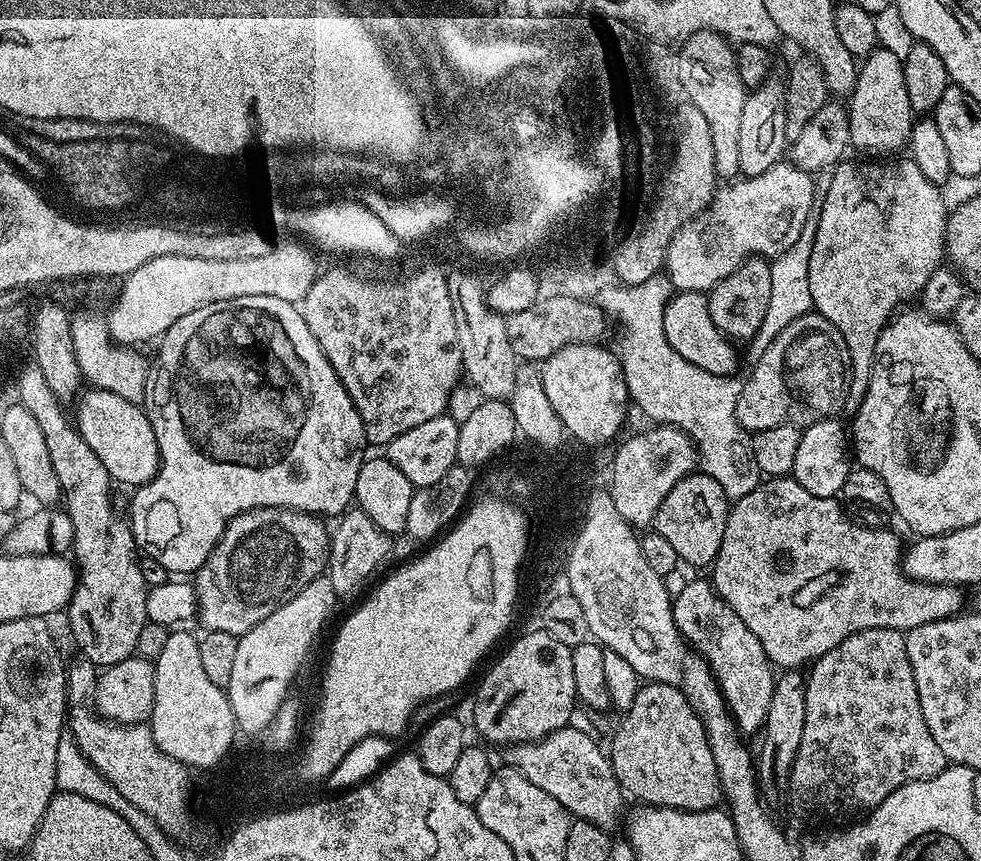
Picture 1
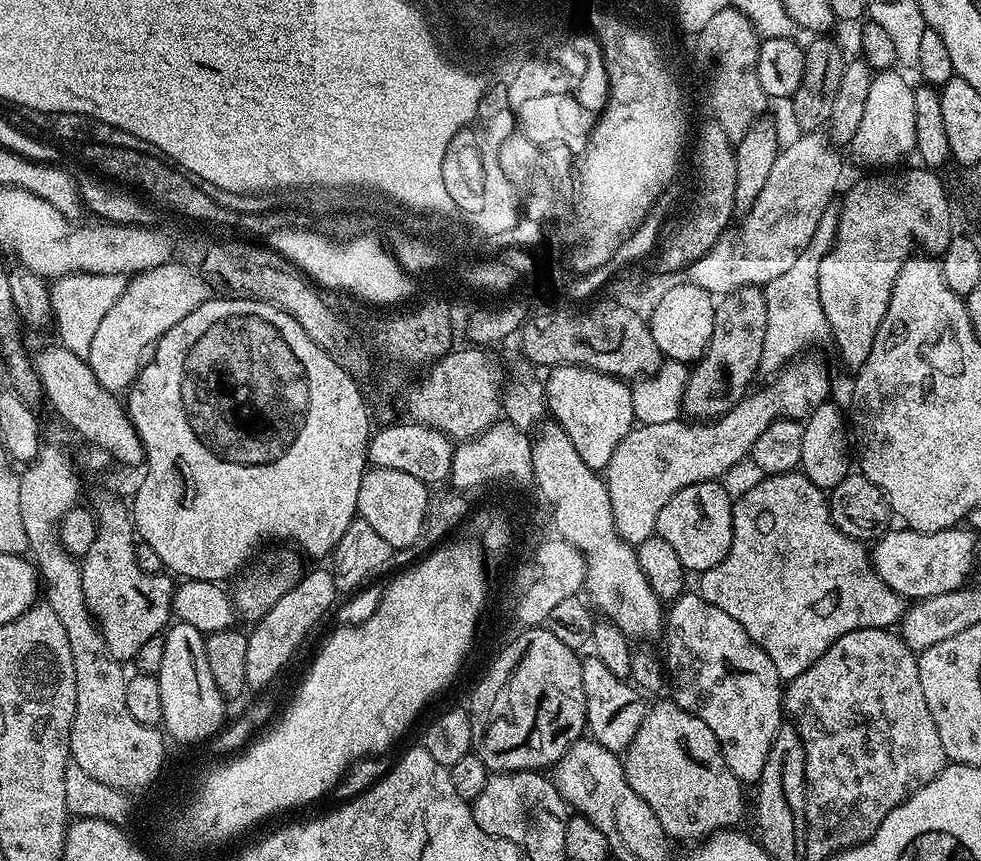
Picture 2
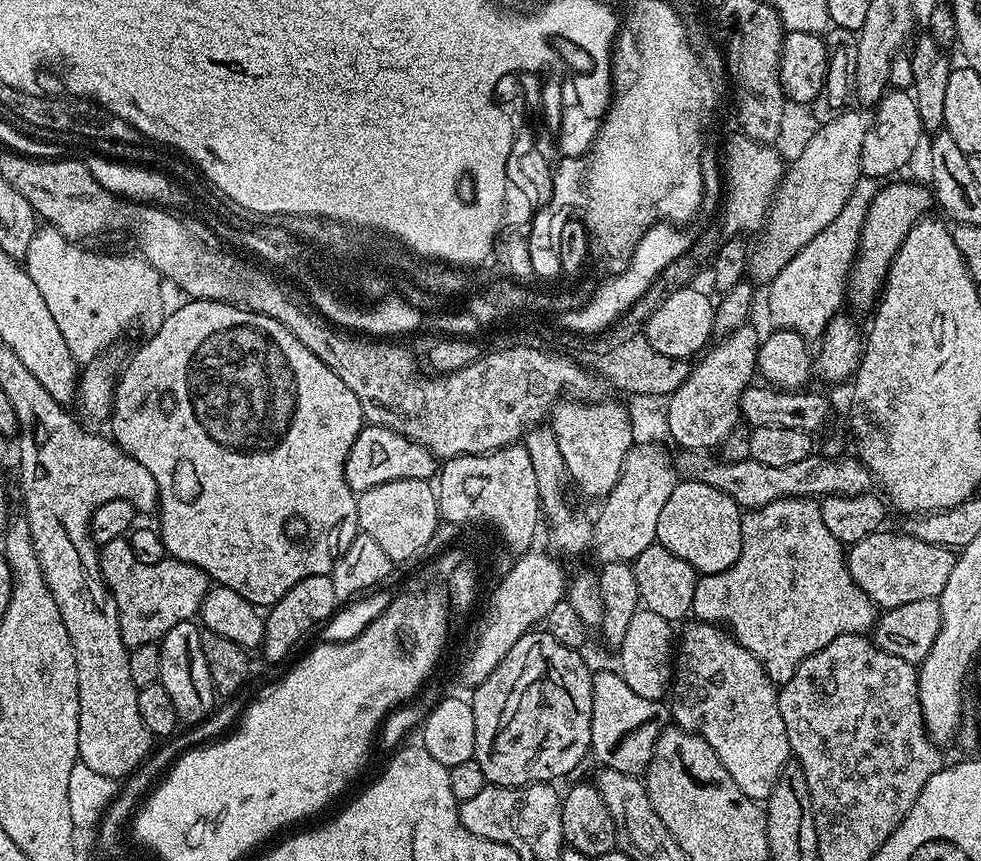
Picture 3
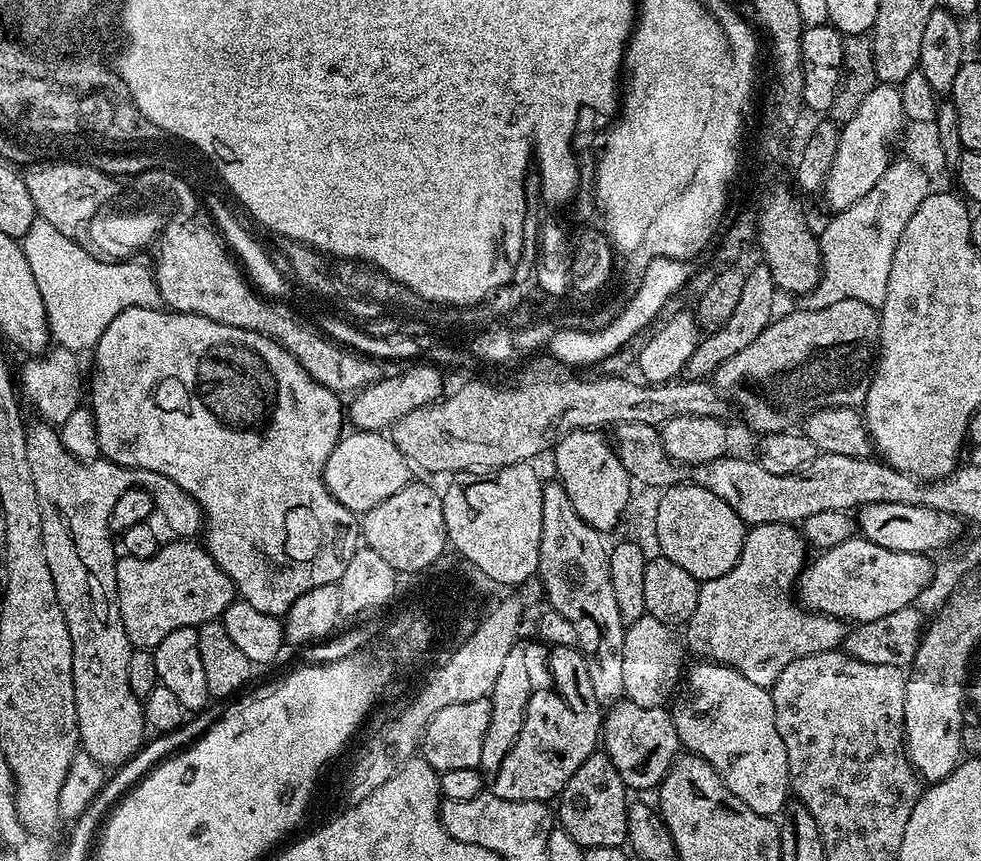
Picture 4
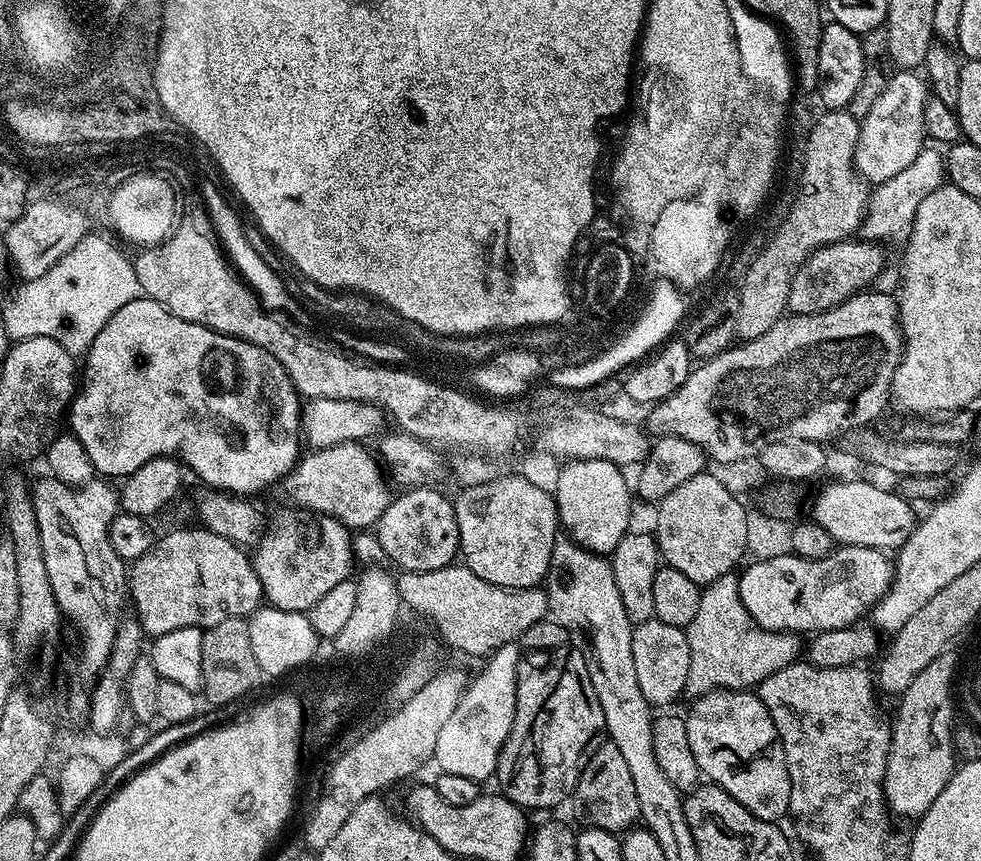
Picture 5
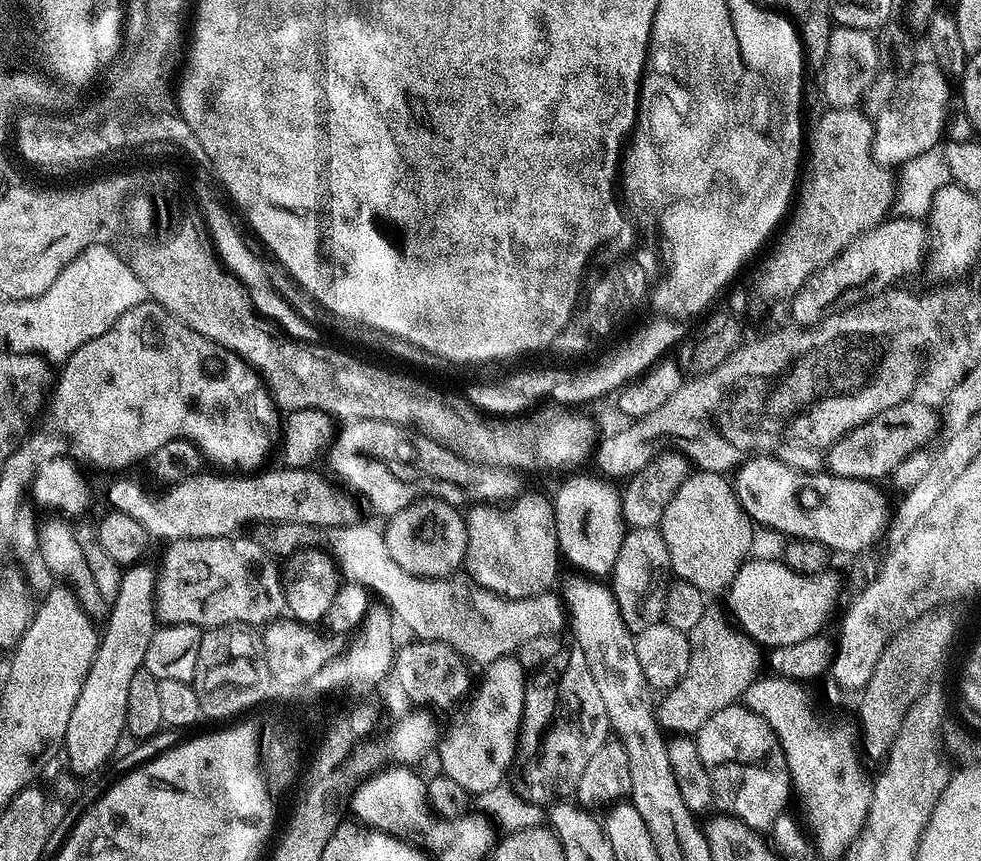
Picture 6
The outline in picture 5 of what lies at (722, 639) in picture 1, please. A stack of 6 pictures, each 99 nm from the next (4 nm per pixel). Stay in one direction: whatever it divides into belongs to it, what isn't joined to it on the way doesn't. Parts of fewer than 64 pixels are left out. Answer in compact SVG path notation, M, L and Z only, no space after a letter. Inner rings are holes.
M716 688L704 696L695 697L691 703L684 716L684 725L686 738L690 738L690 750L694 750L694 762L698 762L701 773L711 783L726 790L730 798L742 802L742 806L746 806L750 814L763 820L783 821L788 816L790 806L792 783L788 773L789 762L774 726L774 718L770 718L770 710L761 702L759 695L752 690Z

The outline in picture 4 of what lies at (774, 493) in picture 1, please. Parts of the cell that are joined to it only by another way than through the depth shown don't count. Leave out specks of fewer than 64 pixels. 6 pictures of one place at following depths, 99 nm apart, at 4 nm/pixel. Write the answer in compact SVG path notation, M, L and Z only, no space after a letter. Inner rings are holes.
M791 524L751 525L744 533L742 554L738 554L738 562L733 568L726 570L722 578L710 578L701 583L698 606L694 606L694 614L690 614L686 625L687 651L697 652L700 655L697 657L730 666L744 678L750 678L754 686L767 689L778 682L778 674L782 674L790 662L798 662L798 658L806 658L810 654L837 651L846 635L845 621L835 616L810 614L807 608L794 599L800 573L809 559L808 552L809 545L799 527Z

